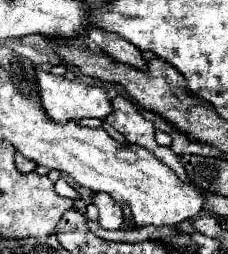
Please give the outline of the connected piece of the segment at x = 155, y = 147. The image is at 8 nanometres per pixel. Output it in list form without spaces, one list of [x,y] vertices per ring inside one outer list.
[[[116,96],[112,100],[112,106],[114,106],[114,112],[106,118],[110,122],[110,126],[114,126],[126,138],[126,142],[138,144],[138,146],[150,150],[158,160],[162,160],[166,166],[170,166],[184,180],[186,172],[184,172],[178,156],[170,148],[164,148],[154,140],[154,124],[150,120],[146,120],[138,112],[138,108],[124,96]]]

